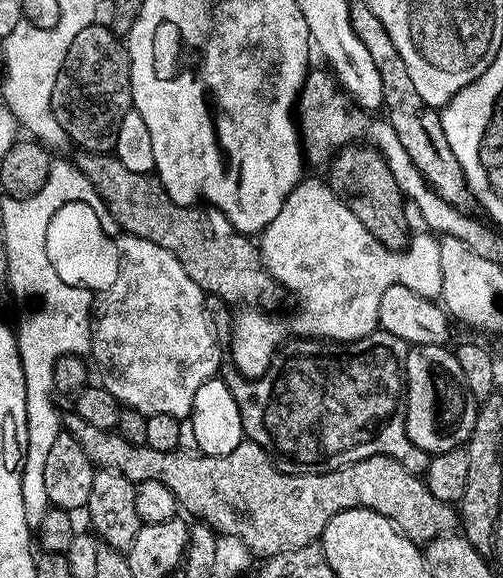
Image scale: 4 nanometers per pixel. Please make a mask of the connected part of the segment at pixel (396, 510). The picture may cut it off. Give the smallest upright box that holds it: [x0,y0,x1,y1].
[63,413,459,557]

